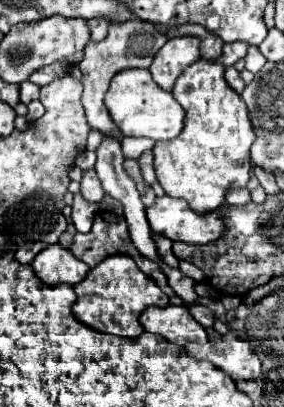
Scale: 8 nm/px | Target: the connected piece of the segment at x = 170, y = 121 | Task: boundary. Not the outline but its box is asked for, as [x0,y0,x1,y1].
[105,69,185,141]

